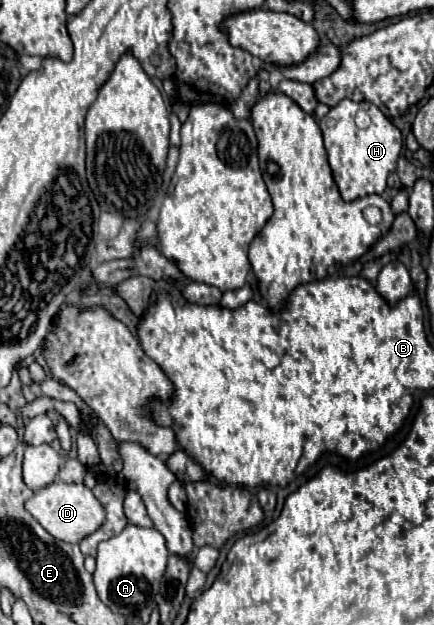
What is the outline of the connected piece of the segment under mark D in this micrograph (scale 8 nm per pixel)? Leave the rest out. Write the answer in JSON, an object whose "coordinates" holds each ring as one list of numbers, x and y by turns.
{"coordinates":[[53,482,33,494,33,498,27,502,27,510,53,538,73,544,81,542,85,536,95,532,105,520,103,504,93,496,93,492,85,484]]}

